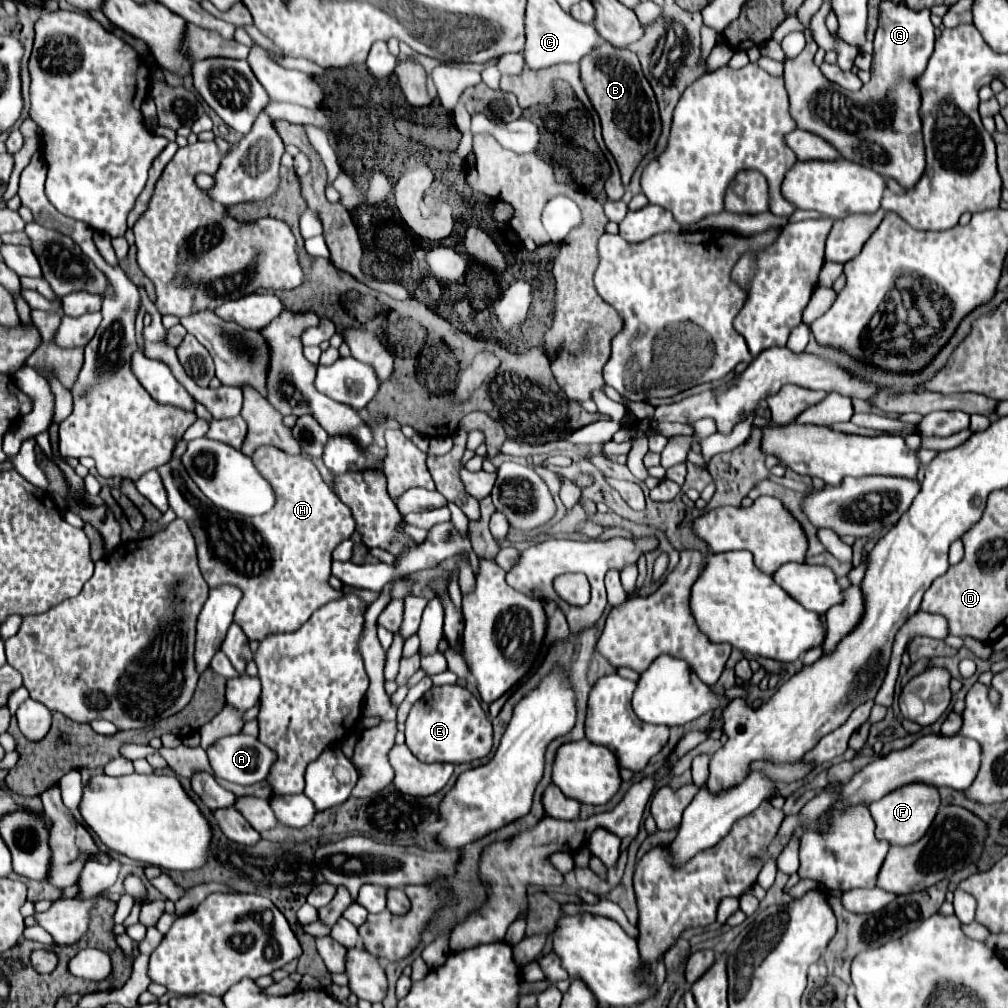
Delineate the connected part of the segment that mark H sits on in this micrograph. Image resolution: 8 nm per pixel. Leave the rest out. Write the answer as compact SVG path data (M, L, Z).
M261 445L251 459L275 493L273 509L261 517L243 517L211 505L187 477L179 459L171 459L157 471L163 477L171 509L187 521L195 537L199 567L207 585L239 587L243 599L235 609L233 621L249 639L263 641L273 633L297 631L313 611L345 597L343 591L329 585L331 553L341 541L351 537L355 521L347 505L335 499L335 493L321 479L309 457Z

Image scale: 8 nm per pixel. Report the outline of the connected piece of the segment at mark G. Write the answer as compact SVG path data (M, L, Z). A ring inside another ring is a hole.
M881 1L879 27L875 31L875 51L871 81L861 91L851 93L831 83L813 63L818 46L808 30L806 46L799 57L785 61L785 89L795 125L829 141L841 159L871 167L883 177L893 177L903 187L913 187L925 171L925 149L919 119L919 89L915 77L923 73L933 53L930 9L911 11L903 3Z

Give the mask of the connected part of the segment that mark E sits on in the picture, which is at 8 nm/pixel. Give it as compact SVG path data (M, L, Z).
M463 685L431 687L413 707L405 721L405 739L411 753L421 763L471 763L489 755L493 747L491 719L481 709L477 697Z

